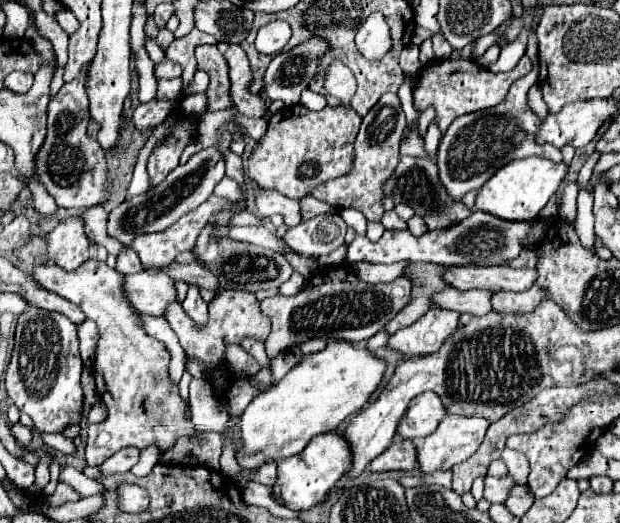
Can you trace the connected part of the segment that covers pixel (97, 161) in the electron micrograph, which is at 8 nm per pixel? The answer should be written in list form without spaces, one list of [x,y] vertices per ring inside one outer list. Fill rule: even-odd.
[[[89,63],[81,69],[73,81],[65,83],[63,89],[55,95],[47,119],[47,139],[37,155],[37,175],[47,191],[55,197],[59,207],[65,209],[87,209],[107,203],[109,197],[109,177],[107,177],[107,159],[103,147],[97,139],[85,137],[89,125],[89,97],[85,95],[85,71]]]

